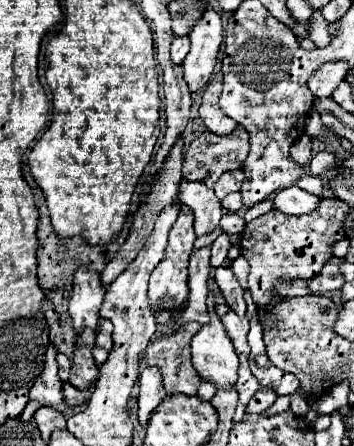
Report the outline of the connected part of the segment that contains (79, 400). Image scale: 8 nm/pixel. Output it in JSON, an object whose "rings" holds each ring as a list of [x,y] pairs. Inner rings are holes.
{"rings":[[[65,384],[63,390],[65,390],[65,402],[67,402],[69,406],[79,406],[79,404],[83,404],[83,402],[87,400],[87,396],[89,396],[89,394],[85,394],[83,390],[77,390],[77,388],[71,386],[71,384]]]}

